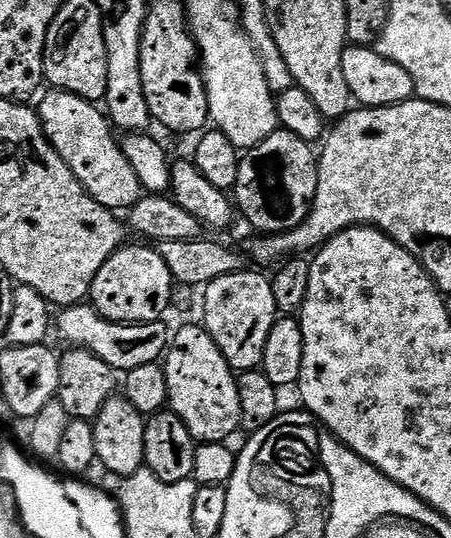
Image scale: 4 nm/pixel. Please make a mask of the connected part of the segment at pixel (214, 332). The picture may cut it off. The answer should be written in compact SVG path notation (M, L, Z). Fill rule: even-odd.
M246 268L236 274L222 275L207 284L201 294L201 325L209 332L217 348L221 348L221 356L225 356L231 369L236 372L258 370L262 367L269 332L273 332L275 319L280 317L277 300L273 300L271 278L263 274L266 273Z

